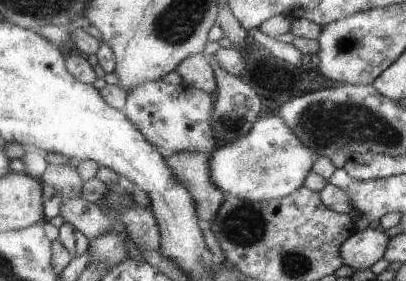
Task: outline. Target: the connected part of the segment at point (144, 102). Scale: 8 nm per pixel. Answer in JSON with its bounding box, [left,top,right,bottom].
[123,79,217,157]

